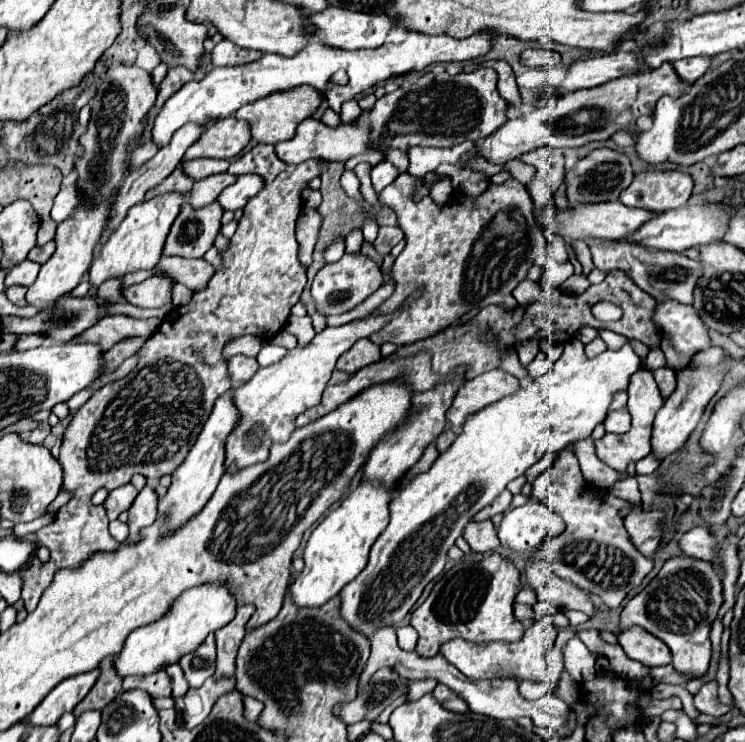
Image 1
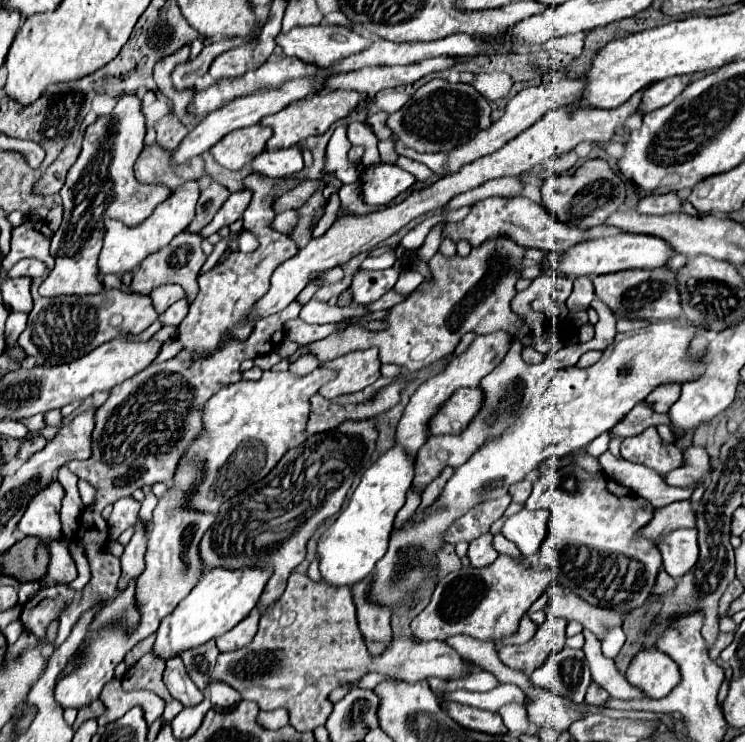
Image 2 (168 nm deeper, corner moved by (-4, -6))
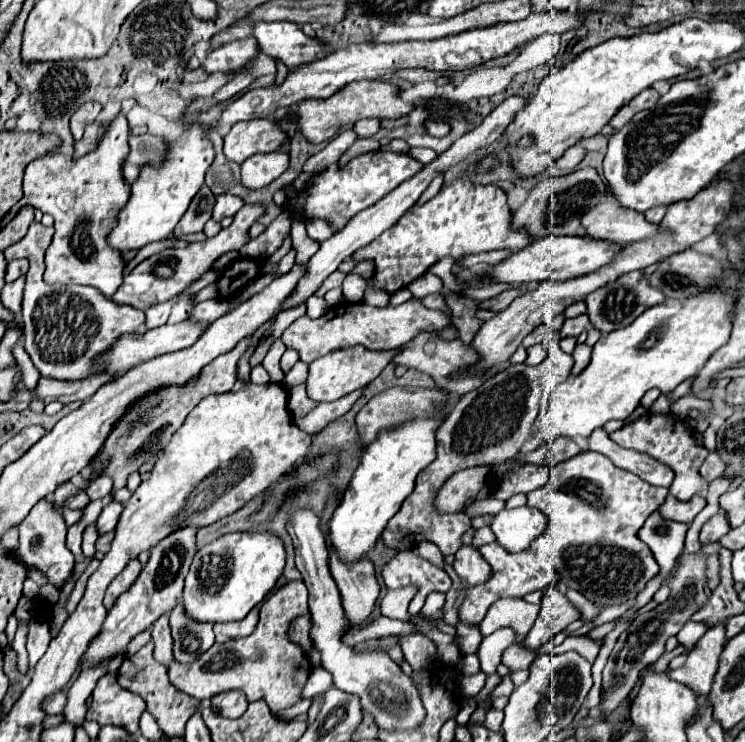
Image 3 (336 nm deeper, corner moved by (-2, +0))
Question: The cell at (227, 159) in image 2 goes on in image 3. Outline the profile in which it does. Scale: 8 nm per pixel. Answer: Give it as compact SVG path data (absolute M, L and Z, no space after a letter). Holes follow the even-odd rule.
M271 120L237 122L225 136L225 156L231 162L243 164L249 156L259 152L275 152L287 140L287 134Z

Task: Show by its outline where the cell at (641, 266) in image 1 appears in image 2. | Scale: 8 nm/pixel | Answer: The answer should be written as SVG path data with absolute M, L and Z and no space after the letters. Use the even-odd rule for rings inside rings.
M667 266L653 268L653 270L627 270L627 272L611 272L607 276L591 276L595 294L601 298L613 312L615 316L625 316L625 318L647 318L647 320L675 320L681 318L681 300L679 300L679 290L675 288L675 272Z

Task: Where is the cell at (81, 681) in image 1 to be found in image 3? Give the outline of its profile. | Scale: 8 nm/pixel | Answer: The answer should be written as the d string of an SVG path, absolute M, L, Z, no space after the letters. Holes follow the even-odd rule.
M195 528L177 530L171 536L167 536L165 540L161 540L151 550L149 562L141 570L137 582L131 586L131 590L127 590L125 594L121 594L117 598L115 606L111 608L111 612L107 614L107 618L103 622L101 632L91 640L85 656L83 656L83 662L81 662L81 670L95 668L105 658L125 652L125 648L133 636L147 630L161 614L167 614L169 610L175 608L175 604L183 592L183 580L185 580L191 560L195 556L195 532L197 532Z

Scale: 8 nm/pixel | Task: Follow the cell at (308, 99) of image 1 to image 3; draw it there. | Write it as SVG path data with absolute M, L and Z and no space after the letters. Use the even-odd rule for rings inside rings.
M361 80L361 82L351 82L339 94L335 94L327 100L303 100L297 108L297 124L311 144L321 144L321 142L331 140L341 126L351 126L363 118L397 120L397 118L409 114L413 108L415 108L413 104L407 104L401 100L399 88L395 84L385 84L379 80L373 80L373 82Z

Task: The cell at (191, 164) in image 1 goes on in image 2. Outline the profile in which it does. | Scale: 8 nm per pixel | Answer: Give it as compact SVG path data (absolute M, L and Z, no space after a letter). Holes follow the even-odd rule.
M145 146L135 164L135 178L143 184L165 184L169 188L179 188L191 180L203 180L207 176L205 162L201 156L181 164L171 166L169 152L155 146Z

